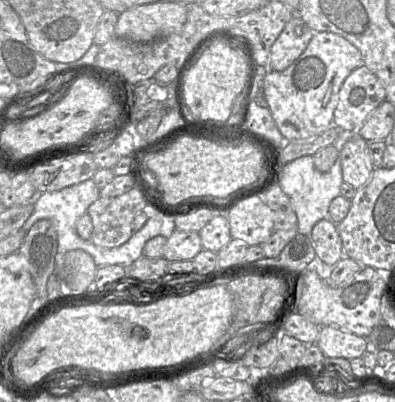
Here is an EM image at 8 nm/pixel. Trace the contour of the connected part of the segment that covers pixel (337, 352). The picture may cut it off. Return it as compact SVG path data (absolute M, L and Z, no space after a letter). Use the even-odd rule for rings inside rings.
M325 326L317 339L317 345L327 358L360 358L367 352L367 339L341 329Z

